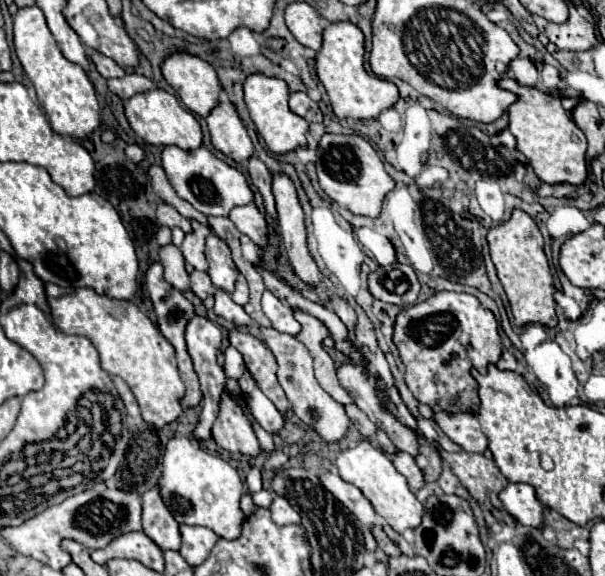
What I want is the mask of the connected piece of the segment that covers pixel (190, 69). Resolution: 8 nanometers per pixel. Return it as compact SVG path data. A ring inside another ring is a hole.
M186 49L174 51L164 59L162 75L192 113L206 117L220 99L222 87L214 67Z

